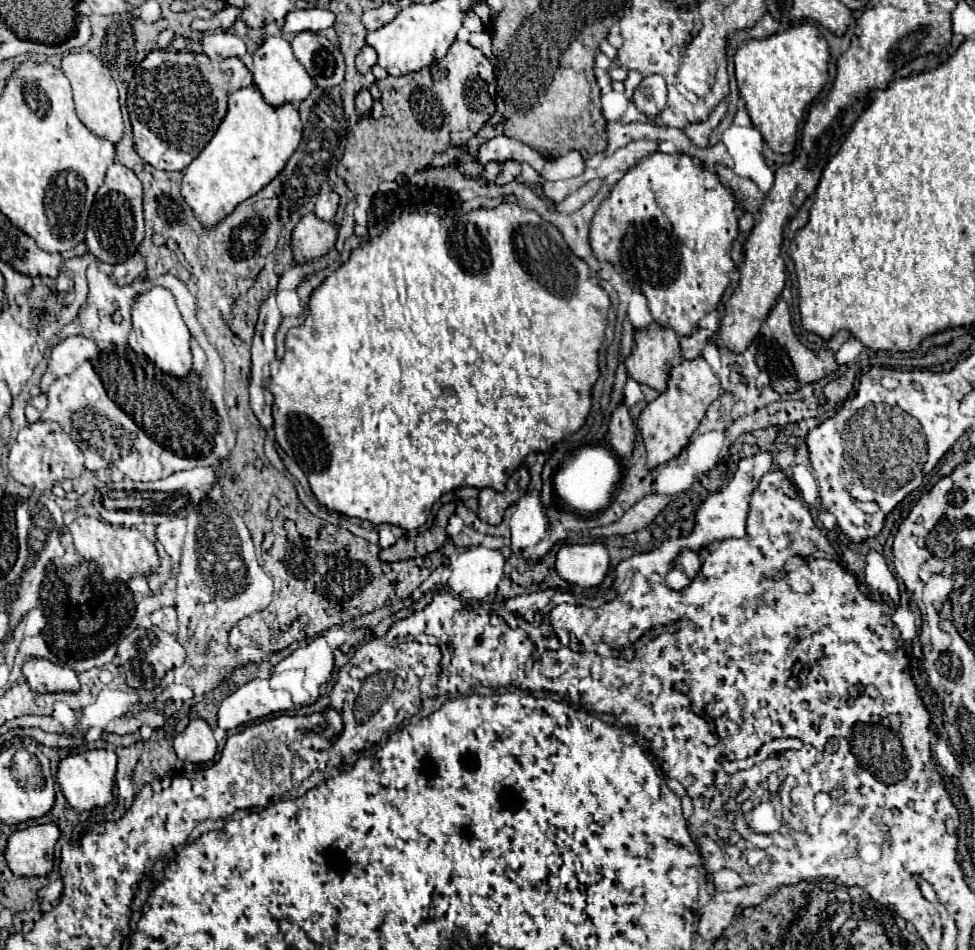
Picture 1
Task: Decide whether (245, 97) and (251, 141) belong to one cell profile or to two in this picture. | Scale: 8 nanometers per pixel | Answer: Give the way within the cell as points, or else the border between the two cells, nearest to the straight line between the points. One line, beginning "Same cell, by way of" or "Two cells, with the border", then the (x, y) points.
Same cell, by way of (249, 119)

